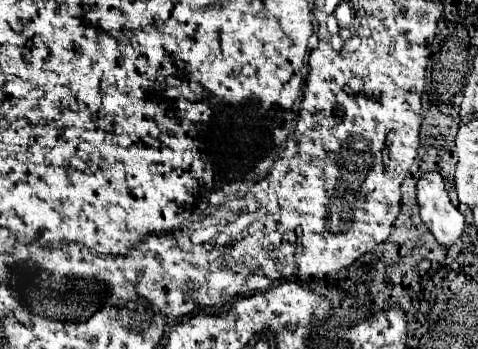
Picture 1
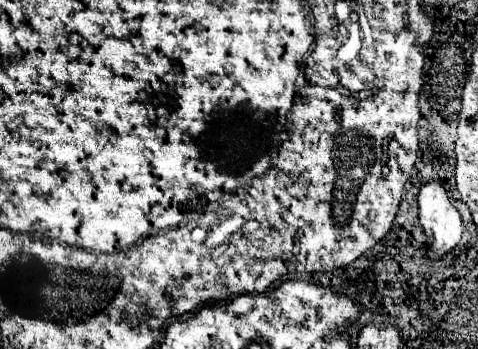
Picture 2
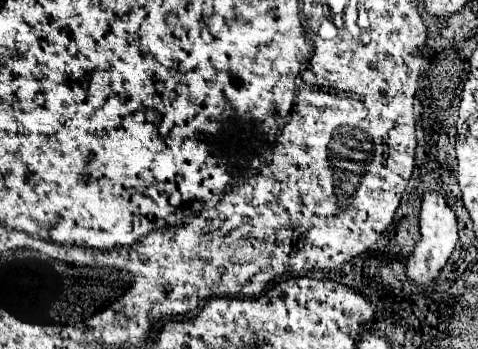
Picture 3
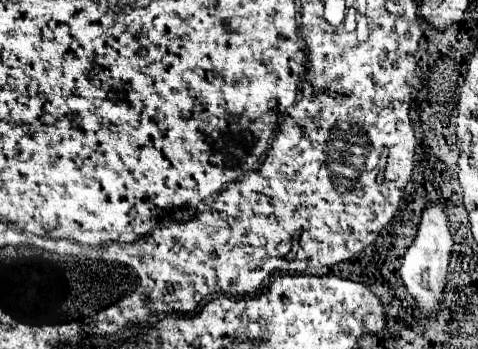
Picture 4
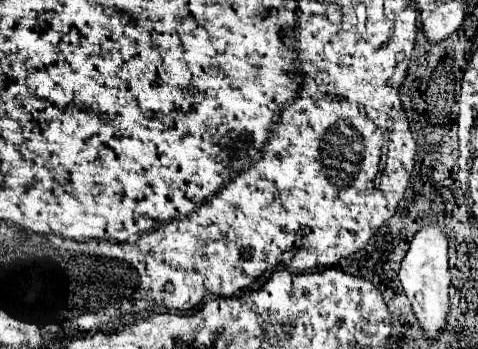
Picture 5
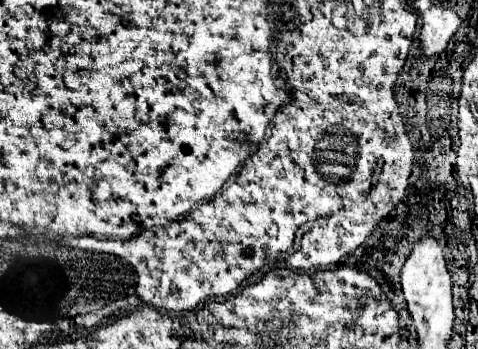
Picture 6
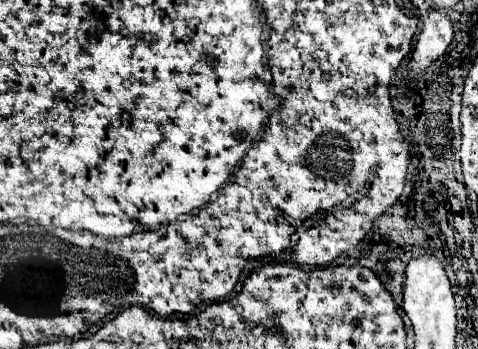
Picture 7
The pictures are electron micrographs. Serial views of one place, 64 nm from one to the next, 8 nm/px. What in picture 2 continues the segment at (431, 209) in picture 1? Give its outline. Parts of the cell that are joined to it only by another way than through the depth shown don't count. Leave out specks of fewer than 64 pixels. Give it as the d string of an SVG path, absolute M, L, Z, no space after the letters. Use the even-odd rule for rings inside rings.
M438 180L428 182L418 194L420 224L428 236L428 260L440 260L460 242L462 220L458 210L450 204L446 190Z

